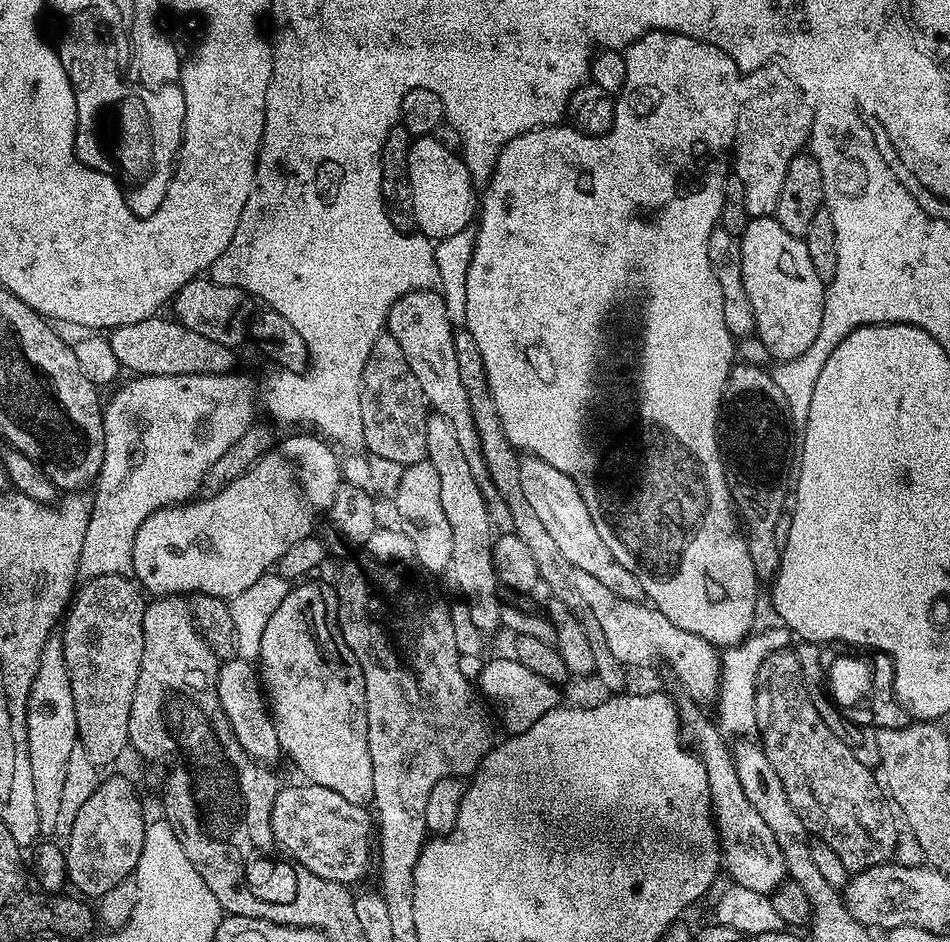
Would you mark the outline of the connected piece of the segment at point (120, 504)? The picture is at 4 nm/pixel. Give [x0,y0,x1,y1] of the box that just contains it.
[79,370,256,578]

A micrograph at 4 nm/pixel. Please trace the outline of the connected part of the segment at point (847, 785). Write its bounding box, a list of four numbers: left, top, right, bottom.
[756,650,897,874]

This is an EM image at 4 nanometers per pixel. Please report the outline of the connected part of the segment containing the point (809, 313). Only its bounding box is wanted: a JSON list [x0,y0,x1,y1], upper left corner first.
[738,216,826,361]

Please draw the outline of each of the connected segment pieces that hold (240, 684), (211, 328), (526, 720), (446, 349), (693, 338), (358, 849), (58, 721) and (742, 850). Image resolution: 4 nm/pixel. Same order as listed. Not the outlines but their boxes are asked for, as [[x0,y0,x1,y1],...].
[[216,658,282,766],[170,278,254,349],[478,656,562,734],[386,290,511,530],[463,32,758,646],[272,782,374,886],[28,634,78,834],[679,698,788,894]]

